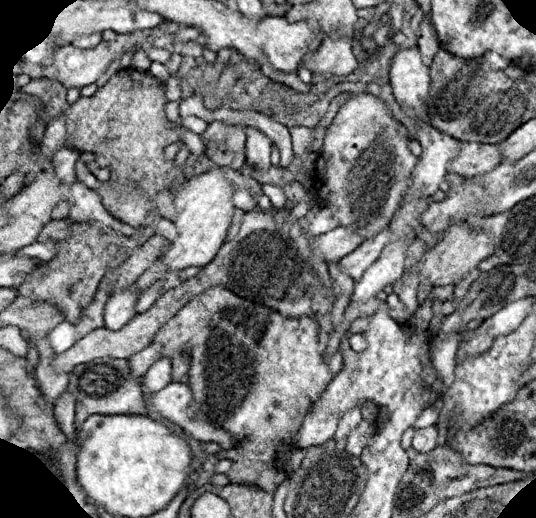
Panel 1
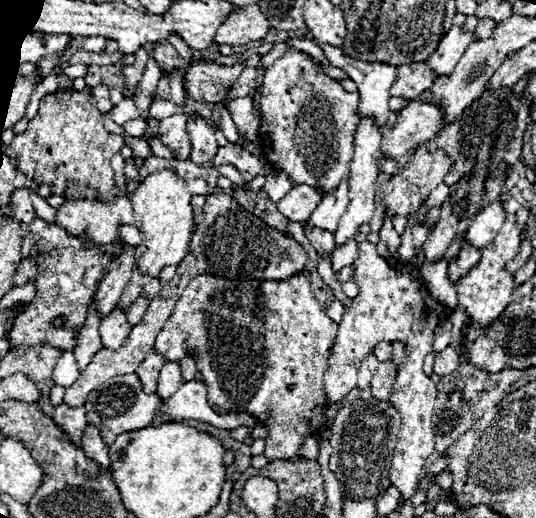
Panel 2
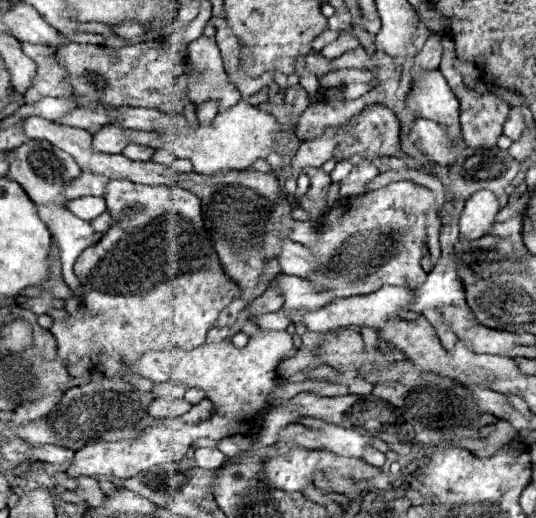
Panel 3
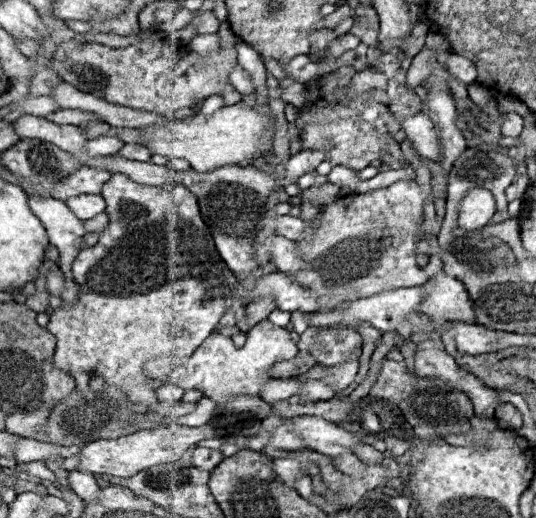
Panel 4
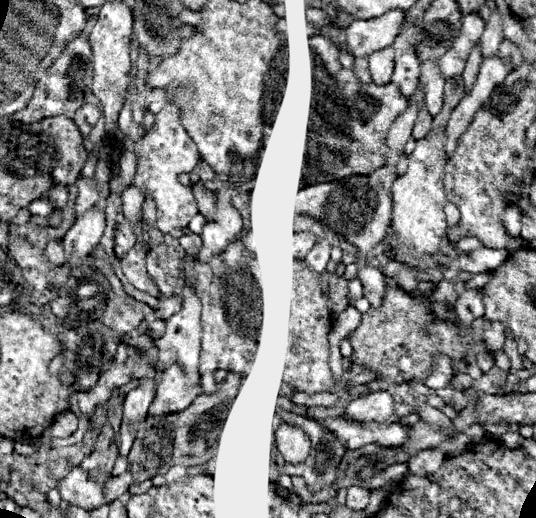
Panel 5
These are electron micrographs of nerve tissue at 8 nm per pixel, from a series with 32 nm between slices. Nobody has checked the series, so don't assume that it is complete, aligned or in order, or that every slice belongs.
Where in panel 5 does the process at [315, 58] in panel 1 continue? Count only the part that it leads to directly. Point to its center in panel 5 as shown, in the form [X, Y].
[377, 406]

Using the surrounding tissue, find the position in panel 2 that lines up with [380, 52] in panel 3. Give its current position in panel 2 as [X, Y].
[136, 50]

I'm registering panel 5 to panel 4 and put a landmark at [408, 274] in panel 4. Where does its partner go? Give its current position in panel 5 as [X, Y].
[211, 359]

